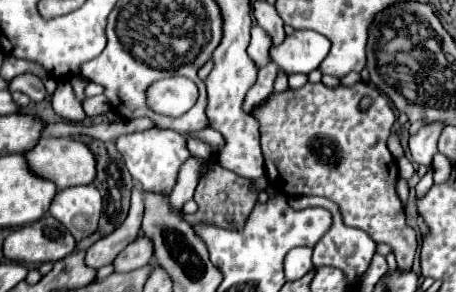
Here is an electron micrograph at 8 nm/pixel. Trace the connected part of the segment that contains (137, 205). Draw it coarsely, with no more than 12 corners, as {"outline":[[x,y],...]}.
{"outline":[[133,187],[127,219],[87,249],[87,265],[111,265],[135,241],[143,219],[141,187]]}

